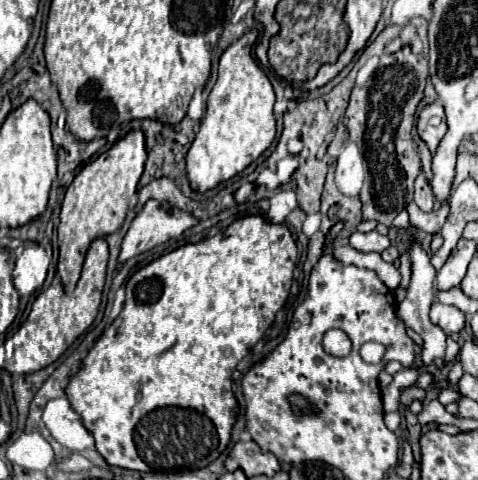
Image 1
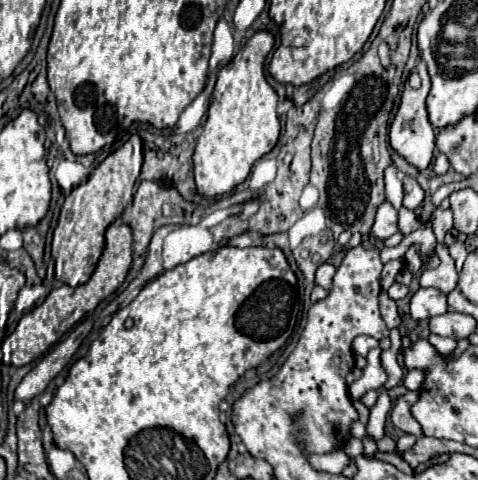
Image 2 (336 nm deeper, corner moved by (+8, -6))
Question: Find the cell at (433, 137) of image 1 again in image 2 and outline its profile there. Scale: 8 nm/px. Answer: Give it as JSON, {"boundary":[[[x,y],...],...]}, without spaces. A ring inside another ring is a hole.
{"boundary":[[[404,86],[402,98],[400,98],[400,104],[398,104],[398,110],[394,114],[390,134],[388,134],[390,136],[390,146],[402,158],[406,158],[406,162],[416,166],[418,170],[424,170],[432,162],[432,156],[434,156],[434,128],[428,120],[428,112],[426,112],[426,104],[424,104],[424,100],[428,96],[428,90],[430,90],[430,86],[420,86],[418,90],[410,88],[410,86]]]}

